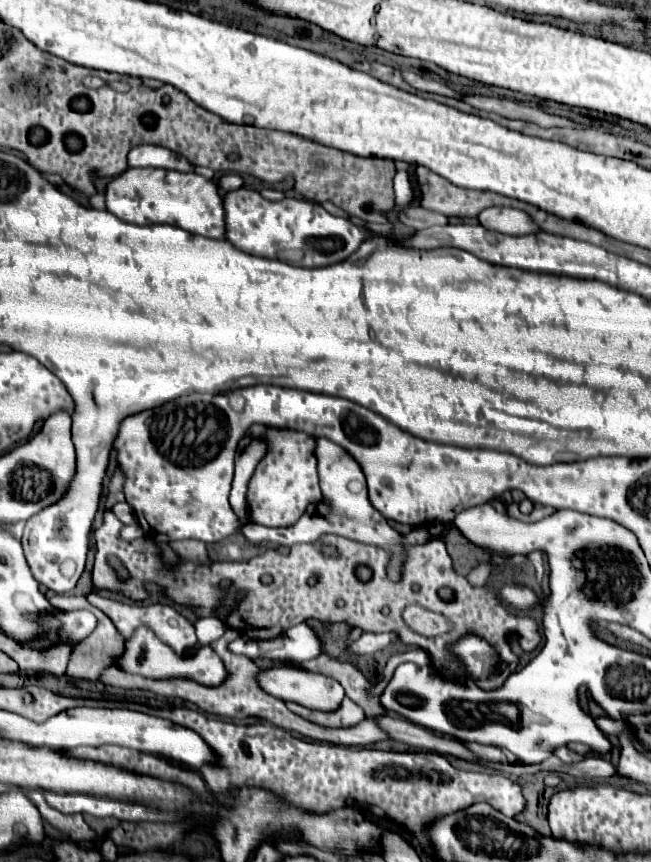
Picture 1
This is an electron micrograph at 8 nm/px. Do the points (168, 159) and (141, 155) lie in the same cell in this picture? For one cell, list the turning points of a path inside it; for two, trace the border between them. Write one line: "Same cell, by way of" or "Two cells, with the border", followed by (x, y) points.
Same cell, by way of (155, 157)

